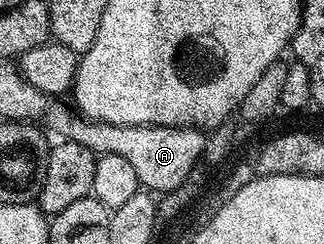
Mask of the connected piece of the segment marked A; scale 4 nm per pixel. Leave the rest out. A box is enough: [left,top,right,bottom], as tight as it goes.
[49,102,206,194]

